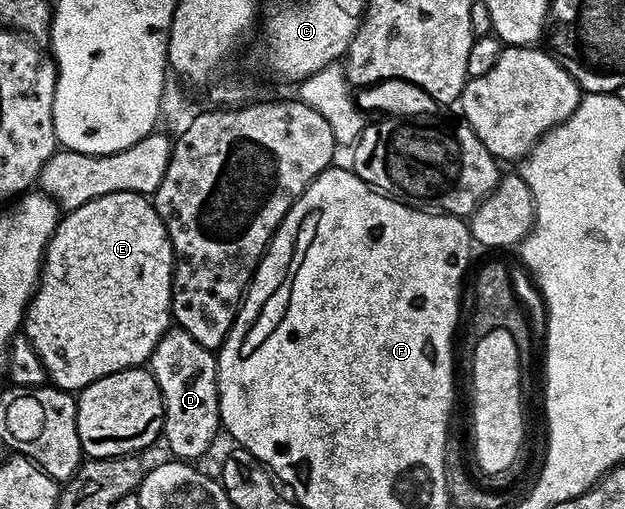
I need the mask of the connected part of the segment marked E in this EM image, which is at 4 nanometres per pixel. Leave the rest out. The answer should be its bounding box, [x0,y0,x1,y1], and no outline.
[23,192,174,393]

